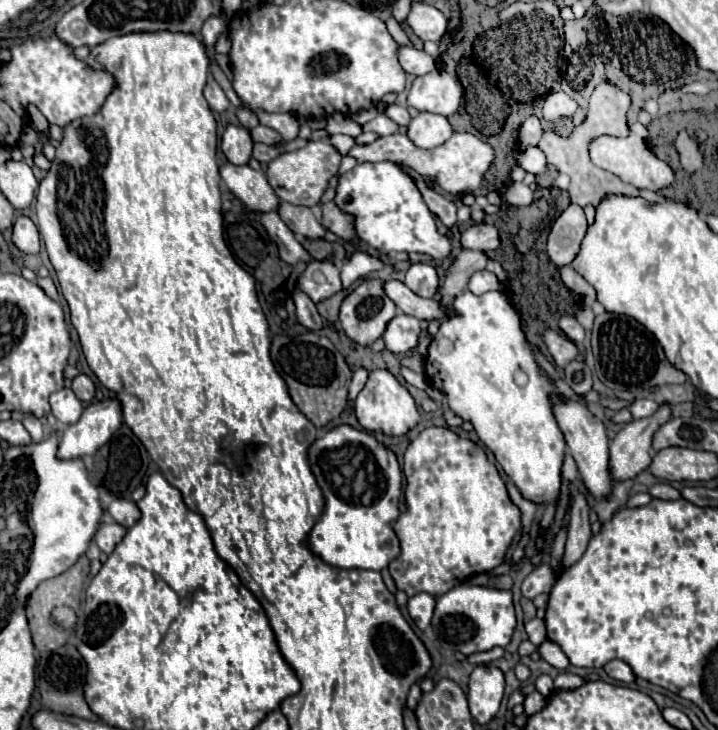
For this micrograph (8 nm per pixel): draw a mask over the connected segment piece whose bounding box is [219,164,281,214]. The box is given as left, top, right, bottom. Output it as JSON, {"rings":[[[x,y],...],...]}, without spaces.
{"rings":[[[225,164],[219,172],[229,192],[255,214],[275,212],[279,208],[281,200],[279,196],[275,196],[271,184],[267,184],[263,172],[257,172],[249,166],[235,166],[235,164]]]}

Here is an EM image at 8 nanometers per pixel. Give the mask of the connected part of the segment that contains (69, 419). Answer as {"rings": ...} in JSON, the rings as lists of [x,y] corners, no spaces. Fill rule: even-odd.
{"rings":[[[63,388],[59,392],[53,392],[49,398],[51,404],[51,414],[59,420],[59,424],[69,426],[75,424],[83,412],[81,400],[73,394],[71,388]]]}

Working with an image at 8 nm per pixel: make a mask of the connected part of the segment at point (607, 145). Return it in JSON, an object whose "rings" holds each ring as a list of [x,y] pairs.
{"rings":[[[635,122],[631,128],[631,134],[627,138],[611,138],[611,136],[601,136],[597,140],[591,142],[589,146],[589,154],[595,166],[609,170],[611,174],[619,176],[623,182],[633,184],[639,190],[653,190],[659,192],[667,186],[671,186],[675,182],[675,172],[671,170],[671,166],[663,160],[659,160],[653,150],[647,146],[647,128],[639,122]]]}

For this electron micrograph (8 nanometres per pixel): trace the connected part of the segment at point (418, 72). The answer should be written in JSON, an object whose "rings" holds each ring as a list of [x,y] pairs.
{"rings":[[[401,46],[399,50],[399,64],[407,74],[413,76],[423,76],[431,70],[435,70],[435,58],[429,56],[427,52],[415,50],[413,46]]]}

